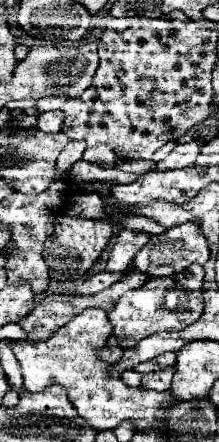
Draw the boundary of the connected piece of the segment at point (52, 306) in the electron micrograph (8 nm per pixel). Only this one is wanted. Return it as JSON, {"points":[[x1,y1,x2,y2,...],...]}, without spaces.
{"points":[[129,270,119,282,115,282,115,284,109,286,107,290,97,292,97,294,91,294,91,296,47,296,47,298,43,298,41,302,37,302,37,306,33,308,33,312,27,314,27,316,19,322,19,326,27,332,27,338,29,338,29,340,45,340,45,338,49,338,53,332,57,332,61,326,65,326,71,318,75,318,75,316,77,316,81,310,85,310,85,308,101,308,101,310,105,310,105,312,113,310,117,298,119,298,123,292,133,290,133,288,137,288,137,286,143,286,143,282,147,282,147,280,149,280,147,274,141,274,139,270]]}

